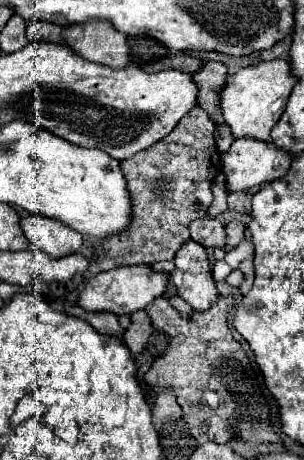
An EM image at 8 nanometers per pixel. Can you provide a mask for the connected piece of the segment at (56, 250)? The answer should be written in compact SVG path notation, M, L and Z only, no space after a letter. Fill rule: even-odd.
M28 215L22 219L22 229L32 245L42 249L44 253L52 257L72 255L82 245L82 235L68 227L66 223L60 223L58 219L50 219L44 215Z

